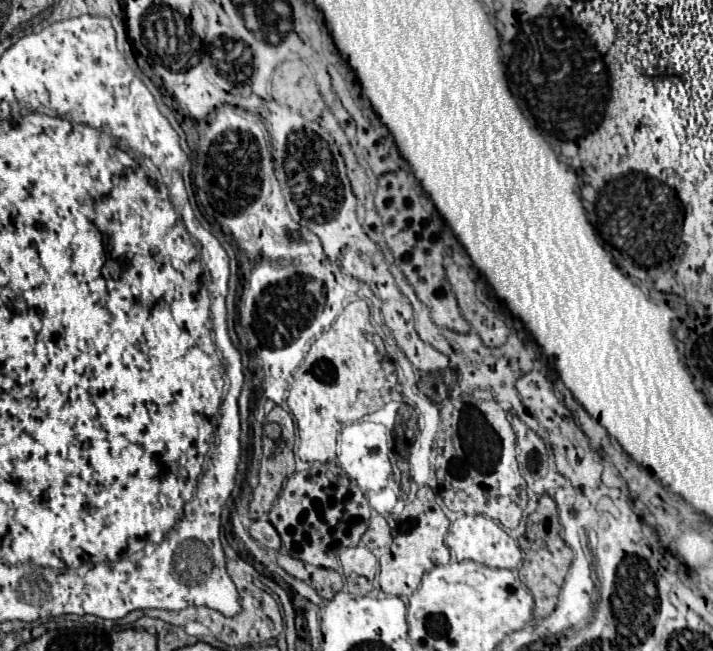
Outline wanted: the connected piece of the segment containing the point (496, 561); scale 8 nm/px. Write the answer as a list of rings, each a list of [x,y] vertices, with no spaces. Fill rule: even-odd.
[[[464,515],[456,519],[446,535],[446,545],[458,559],[470,559],[496,569],[514,571],[522,563],[522,551],[518,543],[512,537],[508,537],[496,521],[482,515]]]

